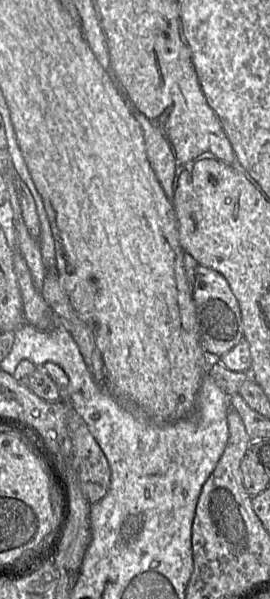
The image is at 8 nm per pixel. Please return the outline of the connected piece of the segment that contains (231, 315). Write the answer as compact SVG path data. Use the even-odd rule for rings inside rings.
M198 264L192 297L201 344L207 356L223 356L244 339L239 303L227 280L219 272Z

